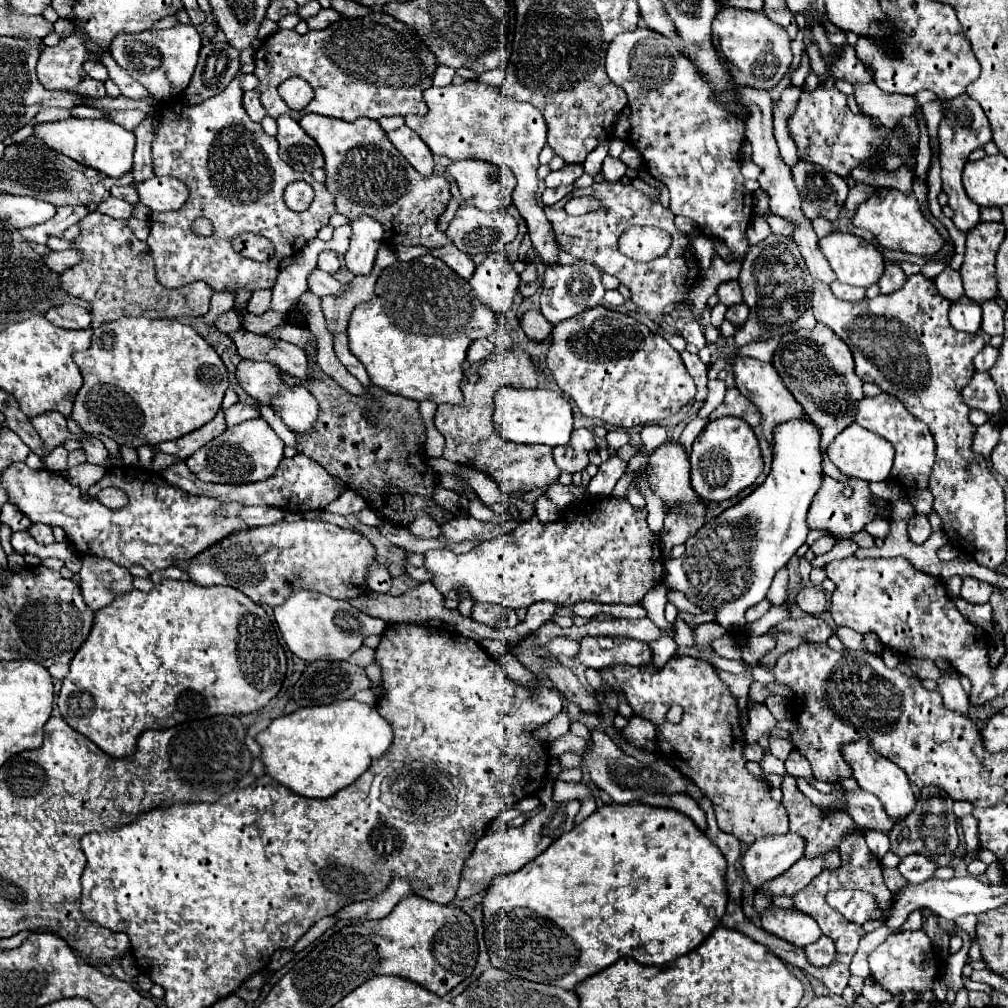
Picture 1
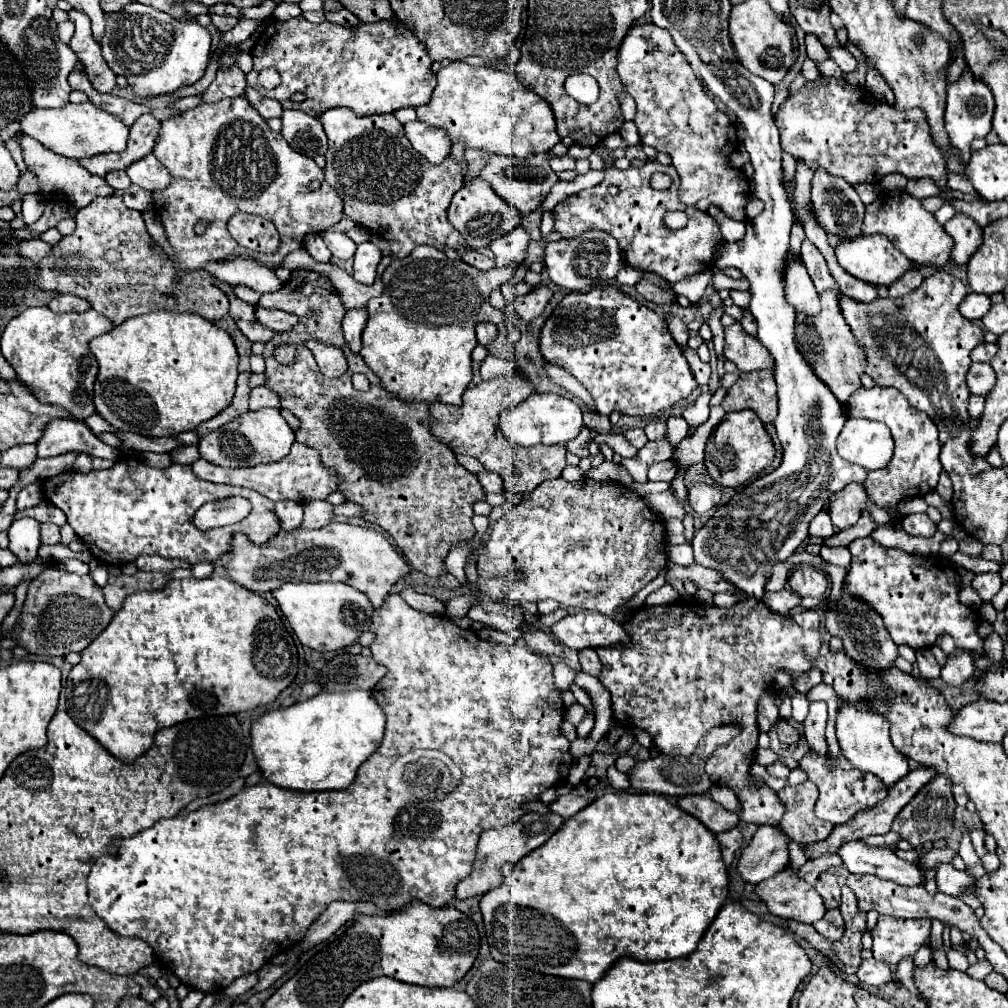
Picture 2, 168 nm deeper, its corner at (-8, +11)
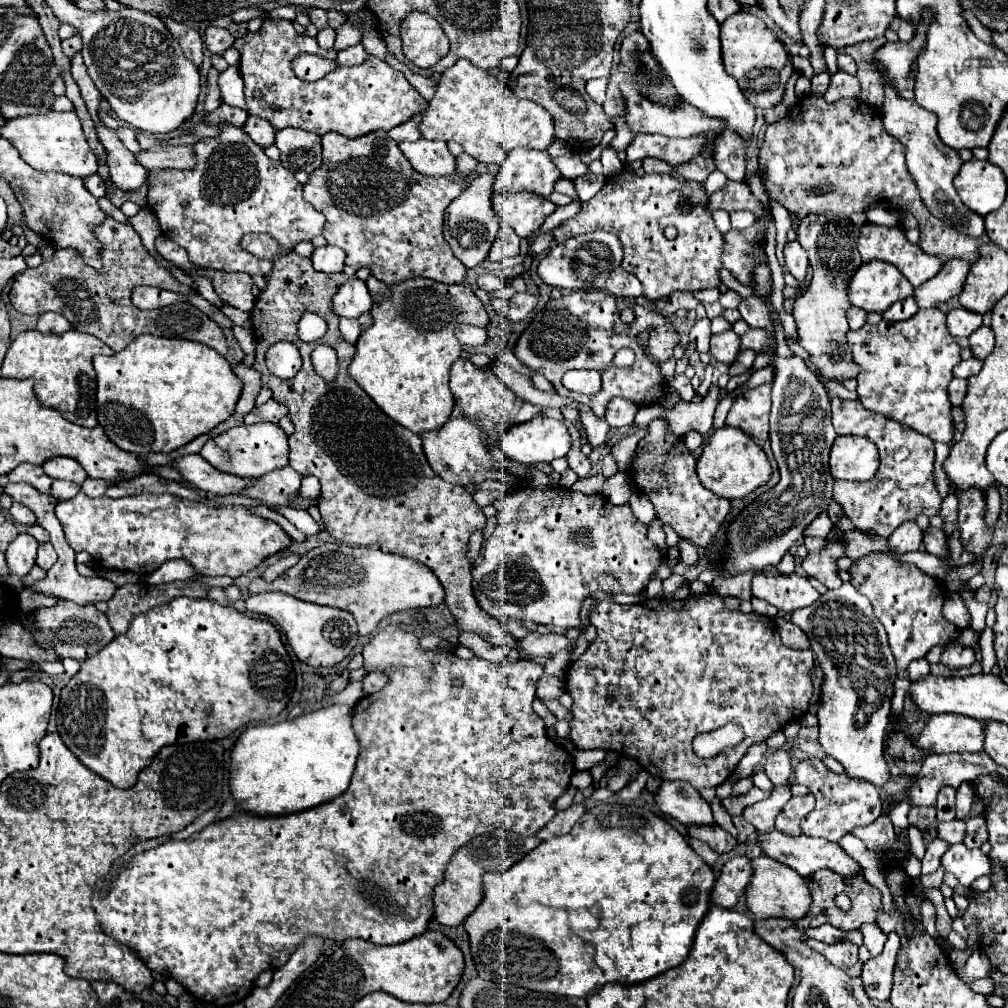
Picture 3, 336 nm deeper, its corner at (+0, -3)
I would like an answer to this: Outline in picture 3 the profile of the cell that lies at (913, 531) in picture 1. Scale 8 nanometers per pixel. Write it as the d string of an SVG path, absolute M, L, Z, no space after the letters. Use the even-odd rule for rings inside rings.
M904 522L904 526L896 528L892 536L888 538L888 548L894 554L906 554L906 552L916 552L920 550L922 542L922 530L918 528L916 522Z

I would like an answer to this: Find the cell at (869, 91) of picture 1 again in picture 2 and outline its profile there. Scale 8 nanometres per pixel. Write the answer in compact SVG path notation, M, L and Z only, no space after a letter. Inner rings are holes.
M828 48L830 58L844 70L844 72L854 72L858 70L858 60L844 48Z

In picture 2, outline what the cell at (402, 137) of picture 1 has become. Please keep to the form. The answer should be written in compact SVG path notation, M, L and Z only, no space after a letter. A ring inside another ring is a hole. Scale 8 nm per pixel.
M414 120L404 124L404 130L412 148L420 152L428 162L440 164L450 154L450 140L440 128L436 130L420 120Z

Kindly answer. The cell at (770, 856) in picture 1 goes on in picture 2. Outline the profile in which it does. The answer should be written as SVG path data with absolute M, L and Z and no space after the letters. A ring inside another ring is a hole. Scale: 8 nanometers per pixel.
M760 826L738 858L738 872L746 882L760 884L782 872L788 862L790 836L780 826Z

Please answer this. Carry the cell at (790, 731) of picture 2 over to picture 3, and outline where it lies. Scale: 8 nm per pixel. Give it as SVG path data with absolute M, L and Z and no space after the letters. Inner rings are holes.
M786 750L772 752L768 756L768 760L766 760L764 772L772 780L772 784L776 784L776 786L786 784L790 780L790 776L792 776L792 762L790 762L788 752Z

